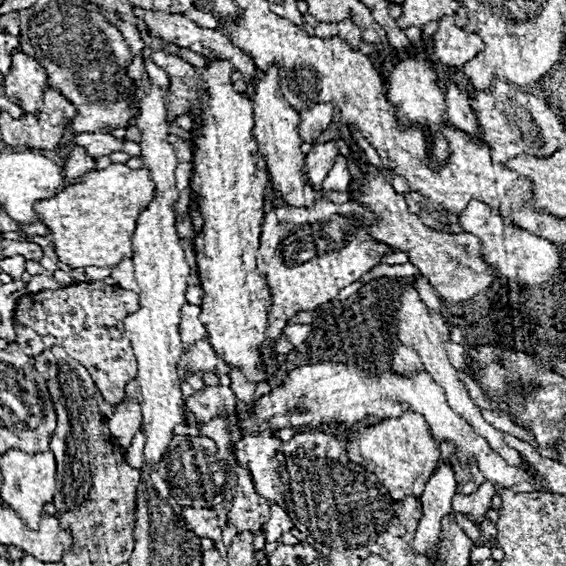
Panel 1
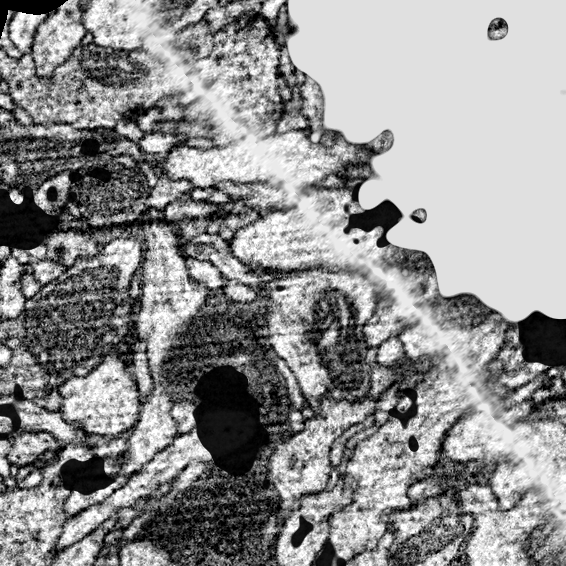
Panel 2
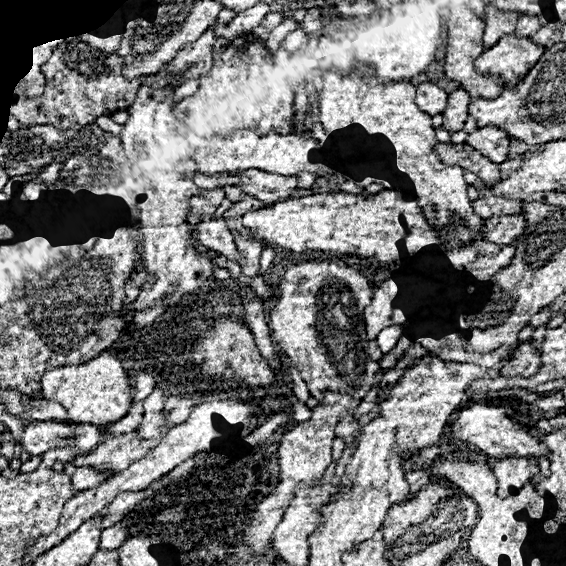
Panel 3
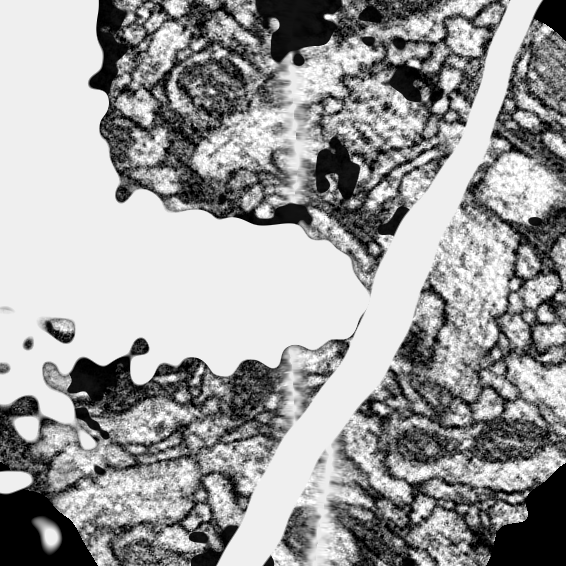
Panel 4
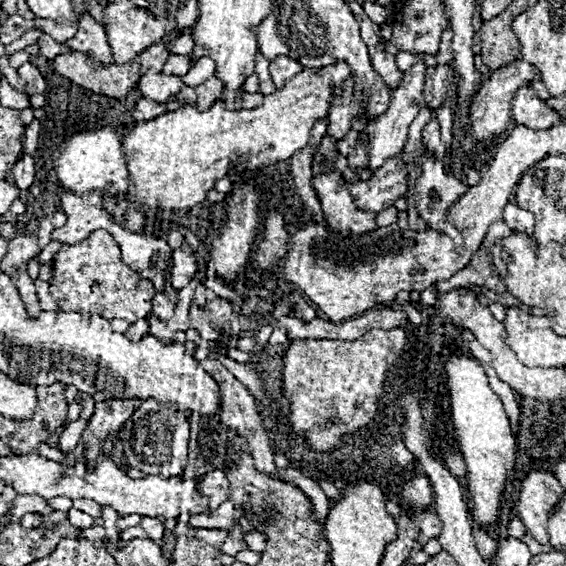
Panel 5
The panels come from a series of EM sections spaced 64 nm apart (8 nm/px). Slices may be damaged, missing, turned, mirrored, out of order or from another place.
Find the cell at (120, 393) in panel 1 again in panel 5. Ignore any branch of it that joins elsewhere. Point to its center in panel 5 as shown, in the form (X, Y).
(92, 277)

